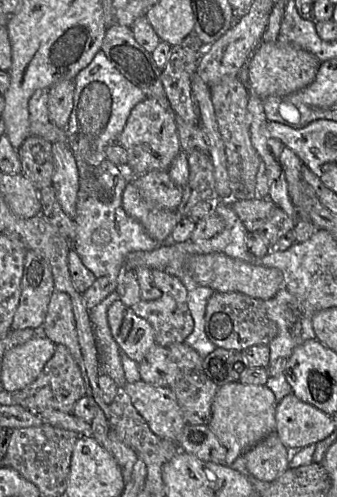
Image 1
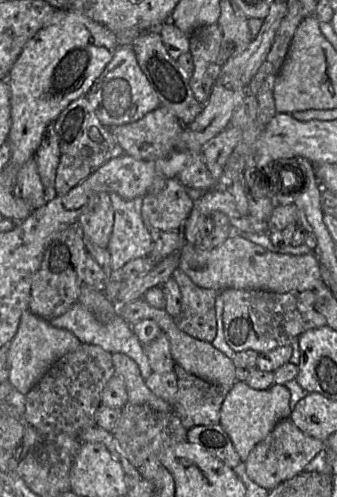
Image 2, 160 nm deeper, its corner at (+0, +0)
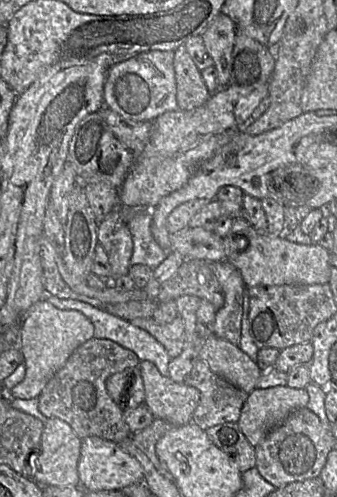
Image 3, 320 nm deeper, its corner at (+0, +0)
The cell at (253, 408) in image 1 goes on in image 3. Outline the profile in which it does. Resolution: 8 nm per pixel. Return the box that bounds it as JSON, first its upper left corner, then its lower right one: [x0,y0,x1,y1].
[237,388,308,447]

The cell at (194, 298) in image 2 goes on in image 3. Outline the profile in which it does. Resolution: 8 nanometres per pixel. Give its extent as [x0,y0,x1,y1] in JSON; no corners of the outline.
[212,262,249,345]

